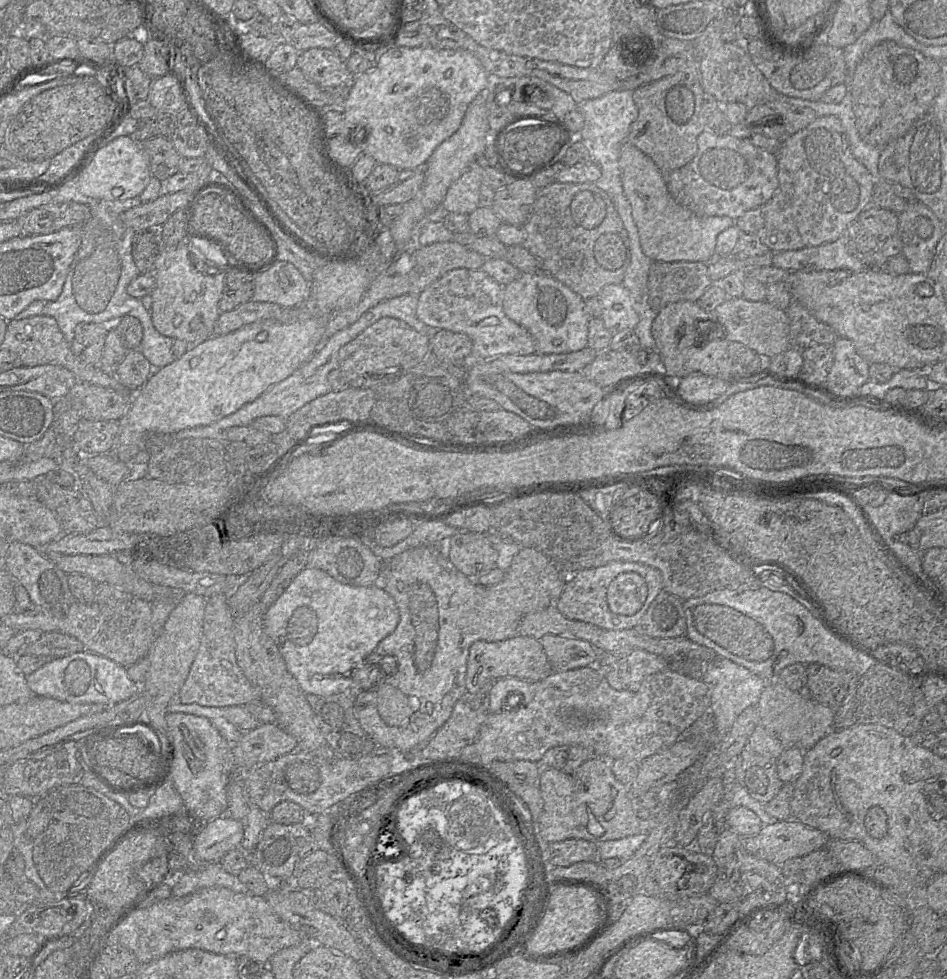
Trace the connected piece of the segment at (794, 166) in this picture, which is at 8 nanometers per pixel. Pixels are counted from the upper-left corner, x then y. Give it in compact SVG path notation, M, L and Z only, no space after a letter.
M834 115L817 117L807 127L787 135L777 152L779 185L766 203L746 211L734 220L741 231L753 234L772 252L798 250L833 242L844 235L859 214L872 203L875 180L852 154L846 130Z

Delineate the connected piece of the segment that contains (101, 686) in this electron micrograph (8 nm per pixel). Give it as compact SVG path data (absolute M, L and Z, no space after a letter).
M92 651L52 658L43 667L26 676L26 682L36 696L83 704L115 705L140 690L140 685L129 678L126 667Z

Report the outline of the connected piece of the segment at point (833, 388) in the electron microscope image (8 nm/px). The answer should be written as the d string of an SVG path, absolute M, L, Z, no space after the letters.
M838 337L832 346L834 361L826 383L816 384L837 397L859 392L860 387L869 380L869 363L857 353L847 338Z

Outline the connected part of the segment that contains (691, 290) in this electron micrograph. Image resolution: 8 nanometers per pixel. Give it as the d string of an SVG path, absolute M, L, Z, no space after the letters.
M650 261L647 302L655 311L678 301L696 302L711 284L707 263Z

